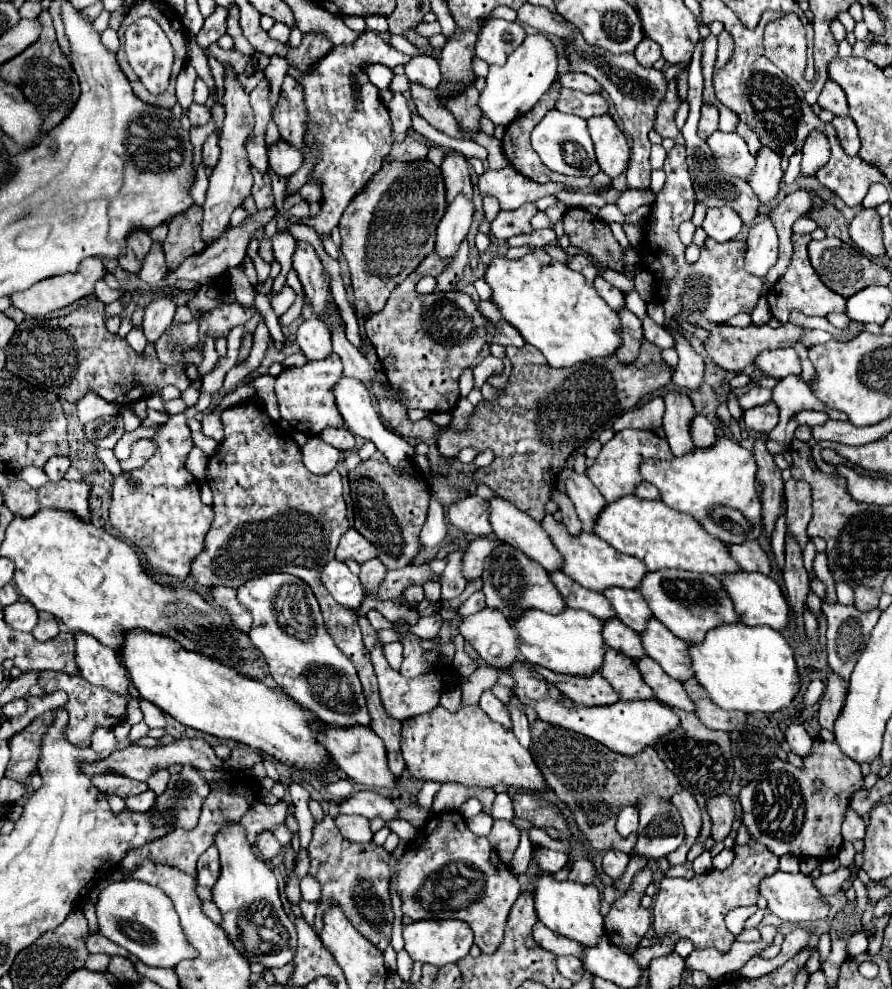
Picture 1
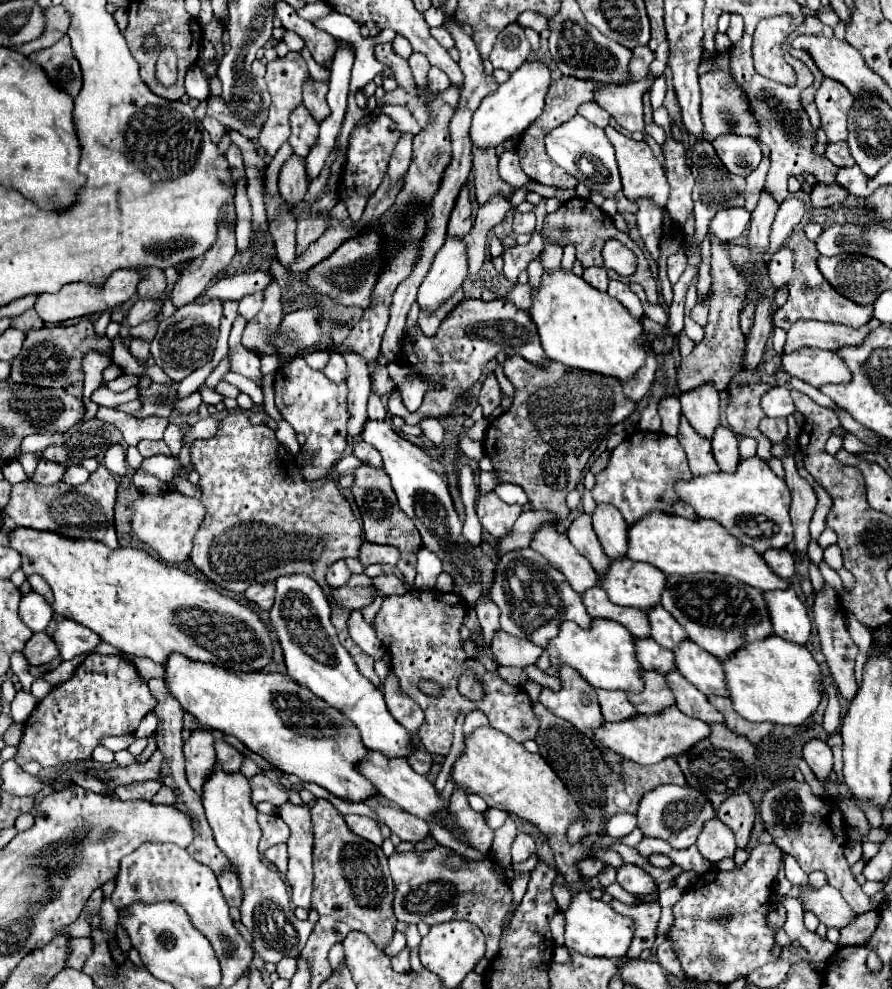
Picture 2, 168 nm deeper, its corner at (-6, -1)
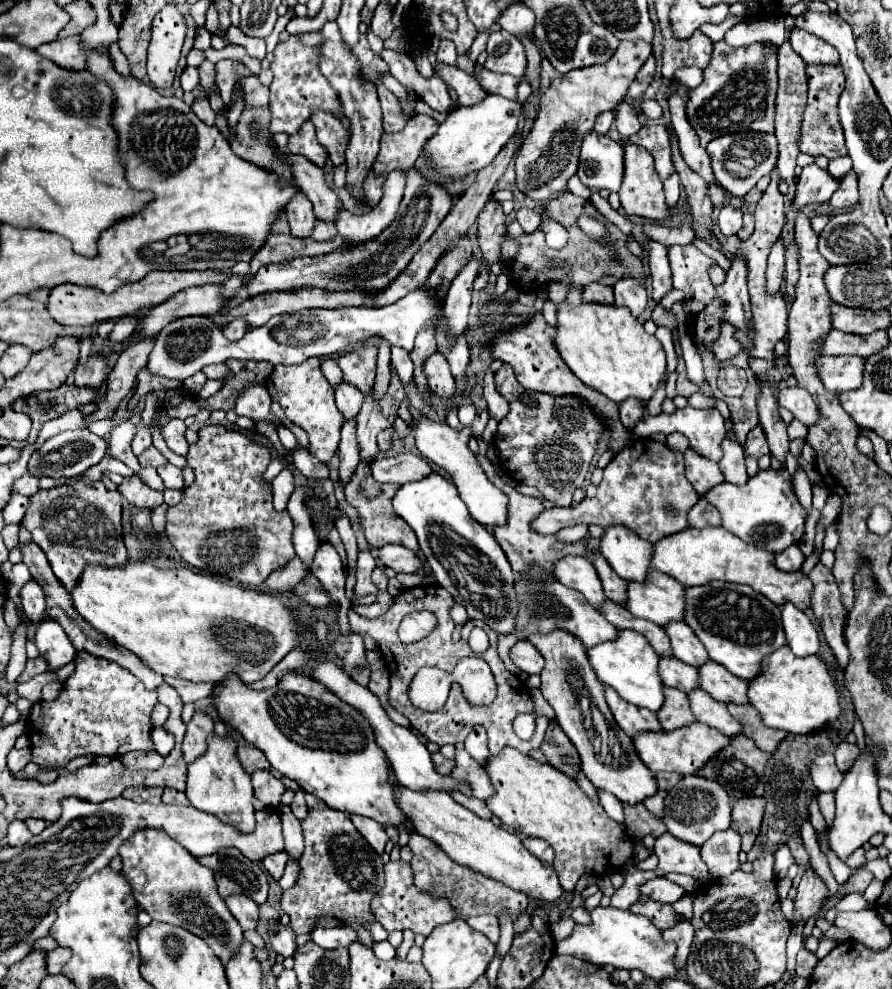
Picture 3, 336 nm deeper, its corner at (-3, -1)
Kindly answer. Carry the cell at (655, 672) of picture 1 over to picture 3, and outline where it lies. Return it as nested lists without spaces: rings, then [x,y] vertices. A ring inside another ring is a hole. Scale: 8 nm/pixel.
[[[693,689],[687,693],[687,697],[689,697],[689,705],[693,709],[693,715],[699,723],[705,723],[725,735],[739,735],[741,733],[741,725],[731,717],[725,703],[715,701],[703,689]]]

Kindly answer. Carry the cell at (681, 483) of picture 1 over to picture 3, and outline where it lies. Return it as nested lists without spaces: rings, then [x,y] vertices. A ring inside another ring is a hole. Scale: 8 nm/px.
[[[759,469],[757,475],[749,477],[745,485],[733,485],[723,481],[705,493],[705,497],[719,513],[721,525],[735,533],[745,543],[751,543],[759,549],[767,549],[771,553],[779,553],[793,543],[799,543],[805,531],[805,511],[797,501],[795,493],[789,485],[789,473],[779,469]]]

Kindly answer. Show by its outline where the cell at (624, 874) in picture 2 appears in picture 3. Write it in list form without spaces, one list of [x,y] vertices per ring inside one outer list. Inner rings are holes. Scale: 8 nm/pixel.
[[[665,877],[645,881],[645,883],[639,887],[639,891],[641,891],[643,895],[649,895],[653,901],[659,901],[659,903],[675,903],[675,901],[679,901],[679,899],[685,895],[683,887],[671,883],[671,881],[665,879]]]

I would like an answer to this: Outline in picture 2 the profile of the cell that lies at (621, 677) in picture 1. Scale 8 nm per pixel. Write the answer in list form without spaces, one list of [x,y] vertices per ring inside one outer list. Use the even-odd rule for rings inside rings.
[[[646,671],[644,673],[644,693],[628,693],[628,699],[632,701],[632,705],[638,709],[638,713],[642,715],[658,715],[664,709],[676,705],[674,693],[668,687],[668,681],[662,673],[656,671]]]

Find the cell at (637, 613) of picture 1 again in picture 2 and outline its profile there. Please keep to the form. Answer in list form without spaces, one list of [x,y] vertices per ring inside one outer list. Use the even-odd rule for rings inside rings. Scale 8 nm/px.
[[[662,605],[648,611],[648,619],[652,627],[652,639],[662,647],[676,649],[682,641],[688,639],[688,633],[682,629],[682,625]]]

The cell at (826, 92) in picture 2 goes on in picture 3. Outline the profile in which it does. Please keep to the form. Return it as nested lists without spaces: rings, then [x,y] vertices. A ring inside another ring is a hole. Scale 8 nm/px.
[[[809,65],[807,75],[809,75],[809,99],[807,99],[807,107],[803,115],[803,125],[801,125],[799,149],[809,155],[825,155],[827,159],[847,155],[843,129],[837,117],[837,101],[845,87],[843,69],[833,65]]]

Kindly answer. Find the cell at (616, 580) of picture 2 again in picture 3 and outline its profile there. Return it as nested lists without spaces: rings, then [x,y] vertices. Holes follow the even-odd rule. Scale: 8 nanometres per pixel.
[[[649,571],[645,583],[627,581],[625,609],[657,625],[683,619],[683,585],[661,571]]]

